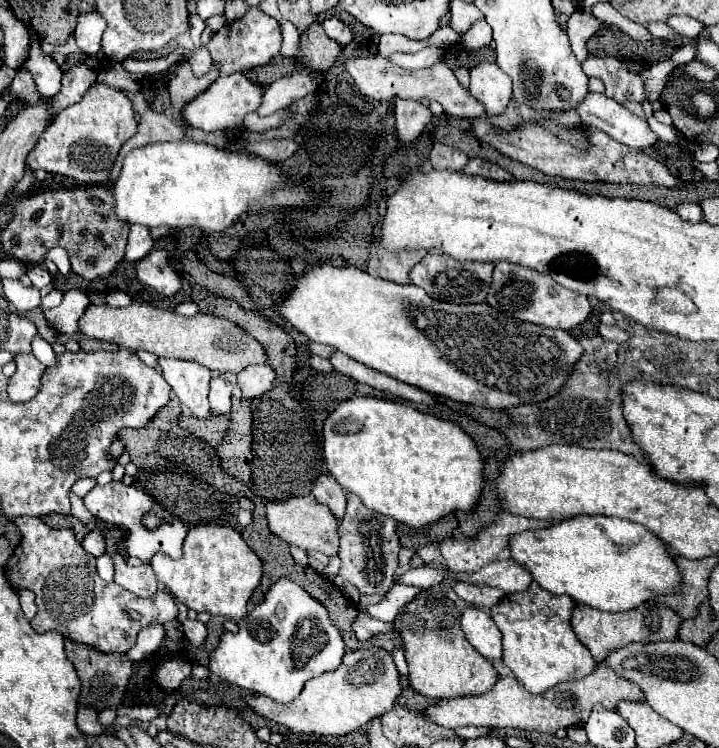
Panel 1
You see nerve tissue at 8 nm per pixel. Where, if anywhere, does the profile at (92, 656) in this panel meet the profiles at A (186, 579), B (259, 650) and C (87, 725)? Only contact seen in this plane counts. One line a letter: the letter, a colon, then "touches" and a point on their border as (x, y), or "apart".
A: apart
B: apart
C: touches (89, 707)

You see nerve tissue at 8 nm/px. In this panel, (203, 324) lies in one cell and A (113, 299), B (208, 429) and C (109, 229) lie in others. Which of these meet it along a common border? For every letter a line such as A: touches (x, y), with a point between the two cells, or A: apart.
A: touches (120, 307)
B: apart
C: apart

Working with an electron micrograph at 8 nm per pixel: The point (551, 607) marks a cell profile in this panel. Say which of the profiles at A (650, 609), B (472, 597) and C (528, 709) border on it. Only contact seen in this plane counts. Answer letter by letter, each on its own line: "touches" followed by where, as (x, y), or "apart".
A: touches (577, 636)
B: touches (496, 603)
C: touches (550, 687)

